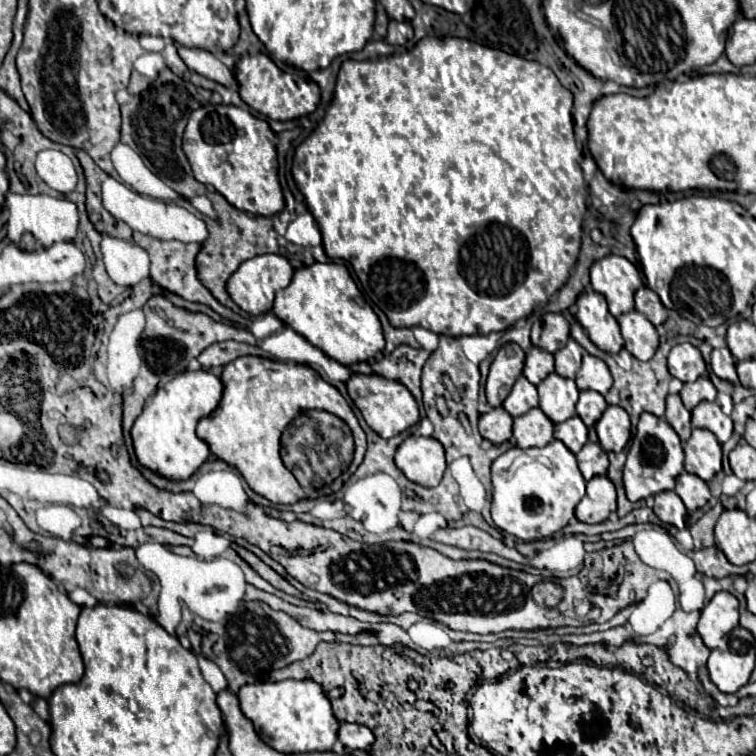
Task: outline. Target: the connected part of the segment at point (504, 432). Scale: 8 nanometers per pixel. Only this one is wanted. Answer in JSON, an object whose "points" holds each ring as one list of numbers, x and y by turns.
{"points":[[494,407,480,415,478,429,480,435,490,443,504,443,512,437,512,417,504,411,504,407]]}

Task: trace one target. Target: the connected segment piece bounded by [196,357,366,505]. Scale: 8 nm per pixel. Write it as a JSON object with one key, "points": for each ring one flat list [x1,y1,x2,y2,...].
{"points":[[238,357,224,365,220,375,224,391,220,405,196,427,196,435,210,447,212,455,236,467,252,491,272,503,294,505,308,495,300,491,297,479,284,466,280,455,280,438,299,411,324,410,346,421,356,435,356,467,366,453,366,433,362,431,356,415,336,387,320,379,312,367,284,363,264,357]]}

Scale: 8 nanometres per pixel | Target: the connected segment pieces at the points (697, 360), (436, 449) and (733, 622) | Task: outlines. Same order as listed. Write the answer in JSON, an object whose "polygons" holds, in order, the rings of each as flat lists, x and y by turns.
{"polygons":[[[680,343,672,347,668,355,668,371,676,379,688,383,688,381,696,381,706,373,706,363,702,359,702,353,694,345]],[[408,437,394,455,396,467,422,487,436,487,444,475,444,447,432,437]],[[716,593,702,609,698,621,698,633,708,649,714,649,718,641,738,625,738,599,728,593]]]}

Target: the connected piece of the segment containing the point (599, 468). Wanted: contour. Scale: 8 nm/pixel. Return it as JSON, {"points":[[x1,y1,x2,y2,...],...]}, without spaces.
{"points":[[588,441,582,447,582,451,576,455,576,459,578,459,580,473,586,481,590,481,596,475,606,475,608,471,608,455,598,443]]}

